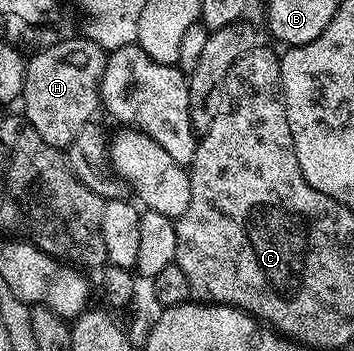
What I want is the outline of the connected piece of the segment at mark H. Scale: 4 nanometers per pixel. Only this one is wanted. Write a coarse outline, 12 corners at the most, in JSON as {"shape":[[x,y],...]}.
{"shape":[[91,38],[27,60],[22,115],[66,150],[100,107]]}

